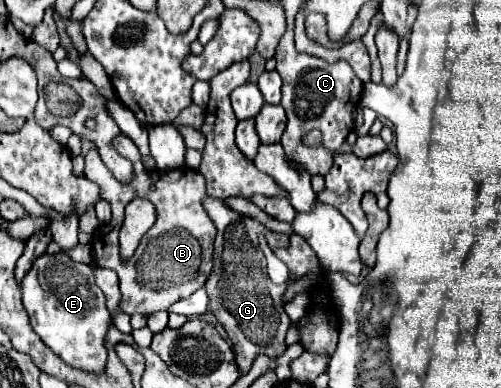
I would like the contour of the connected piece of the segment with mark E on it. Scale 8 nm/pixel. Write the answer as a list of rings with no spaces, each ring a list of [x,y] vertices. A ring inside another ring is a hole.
[[[43,253],[33,261],[29,273],[25,273],[21,291],[33,331],[55,355],[83,371],[101,371],[105,367],[107,351],[103,341],[111,315],[89,265],[73,263],[67,253]]]

